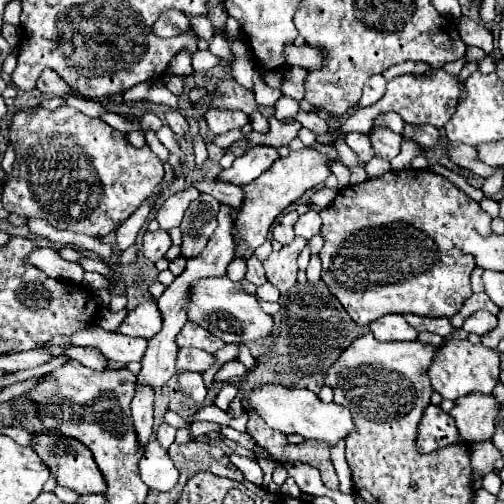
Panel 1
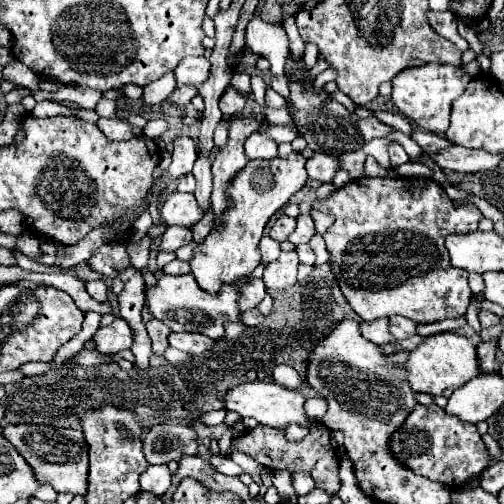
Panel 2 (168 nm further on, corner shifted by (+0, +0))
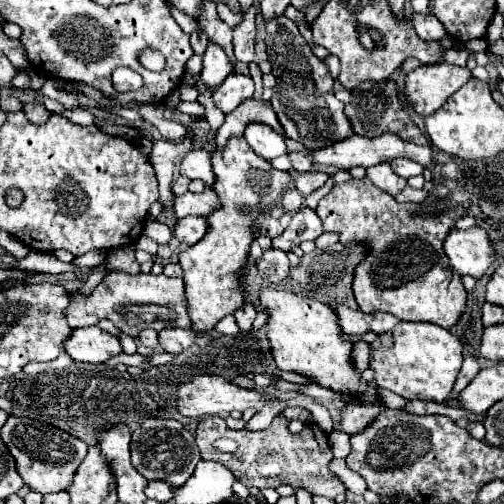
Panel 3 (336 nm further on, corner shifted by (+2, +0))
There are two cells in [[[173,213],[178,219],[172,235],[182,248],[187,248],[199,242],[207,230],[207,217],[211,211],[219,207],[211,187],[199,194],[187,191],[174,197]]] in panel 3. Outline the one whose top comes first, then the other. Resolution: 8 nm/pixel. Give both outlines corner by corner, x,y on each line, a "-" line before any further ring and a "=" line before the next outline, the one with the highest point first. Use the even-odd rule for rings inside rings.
207,187
201,194
187,191
181,196
175,196
173,207
177,219
191,215
208,217
211,211
219,207
219,202
211,187
=
191,215
178,219
171,231
182,248
187,248
199,242
204,237
206,230
207,217

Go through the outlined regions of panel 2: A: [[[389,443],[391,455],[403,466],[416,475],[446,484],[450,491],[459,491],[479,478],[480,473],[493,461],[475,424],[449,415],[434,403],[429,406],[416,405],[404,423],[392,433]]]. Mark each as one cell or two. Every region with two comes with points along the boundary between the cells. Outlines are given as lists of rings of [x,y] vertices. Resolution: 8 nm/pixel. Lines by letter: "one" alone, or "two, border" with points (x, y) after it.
A: one

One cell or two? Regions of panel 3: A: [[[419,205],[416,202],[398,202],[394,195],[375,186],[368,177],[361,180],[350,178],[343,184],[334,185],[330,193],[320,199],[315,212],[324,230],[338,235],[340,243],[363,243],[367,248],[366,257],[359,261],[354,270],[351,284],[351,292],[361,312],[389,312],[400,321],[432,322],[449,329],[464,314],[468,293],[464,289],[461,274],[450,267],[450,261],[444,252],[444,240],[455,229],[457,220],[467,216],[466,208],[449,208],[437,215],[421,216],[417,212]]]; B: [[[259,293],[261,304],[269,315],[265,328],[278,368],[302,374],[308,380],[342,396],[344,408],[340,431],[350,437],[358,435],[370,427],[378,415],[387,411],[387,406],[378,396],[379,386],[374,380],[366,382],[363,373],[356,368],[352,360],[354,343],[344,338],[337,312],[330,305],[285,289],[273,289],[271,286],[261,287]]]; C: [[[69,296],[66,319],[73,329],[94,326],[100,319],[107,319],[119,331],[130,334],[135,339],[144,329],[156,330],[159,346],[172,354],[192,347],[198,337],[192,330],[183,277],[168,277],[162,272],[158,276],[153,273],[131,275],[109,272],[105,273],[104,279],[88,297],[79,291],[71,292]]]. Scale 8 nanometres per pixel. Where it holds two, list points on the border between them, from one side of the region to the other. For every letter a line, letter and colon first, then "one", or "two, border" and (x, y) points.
A: one
B: one
C: two, border (191, 330), (176, 326), (165, 327), (158, 332)

